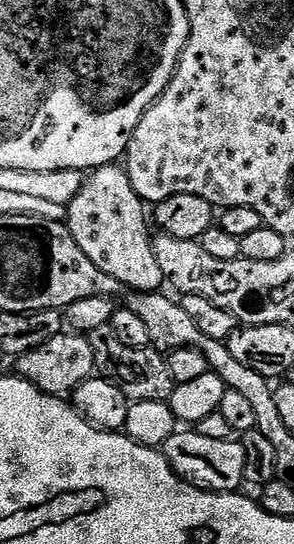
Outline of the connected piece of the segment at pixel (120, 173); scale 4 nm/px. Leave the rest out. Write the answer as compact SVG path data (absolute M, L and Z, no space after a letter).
M105 164L101 168L92 169L82 179L81 188L75 194L75 198L67 205L67 223L71 238L75 238L79 250L83 250L83 254L87 254L87 258L91 258L91 262L95 262L99 270L103 270L103 274L111 274L115 282L123 282L126 289L134 292L155 292L162 287L160 284L166 283L163 270L159 266L159 258L153 249L147 205L139 198L139 194L135 194L135 186L131 186L129 173L124 167Z

